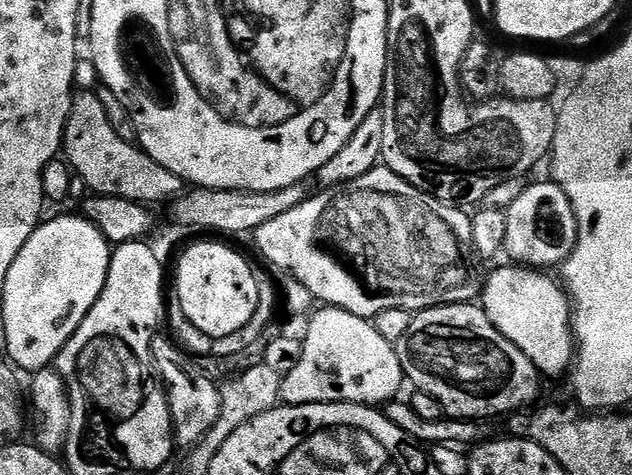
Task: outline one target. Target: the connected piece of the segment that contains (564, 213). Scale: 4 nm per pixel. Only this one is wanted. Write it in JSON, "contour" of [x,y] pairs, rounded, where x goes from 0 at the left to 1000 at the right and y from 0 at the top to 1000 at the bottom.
{"contour":[[[878,381],[831,392],[826,415],[801,446],[797,537],[812,556],[843,566],[884,564],[911,514],[911,451],[896,406]]]}

